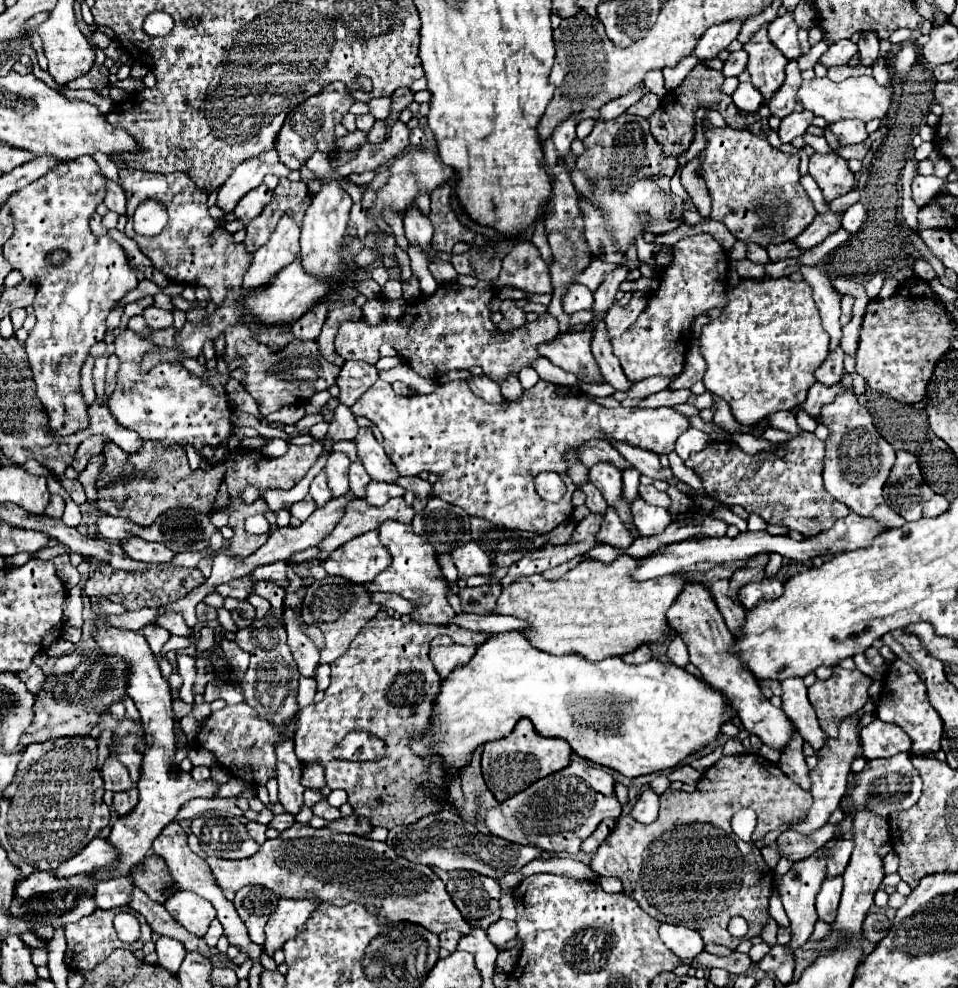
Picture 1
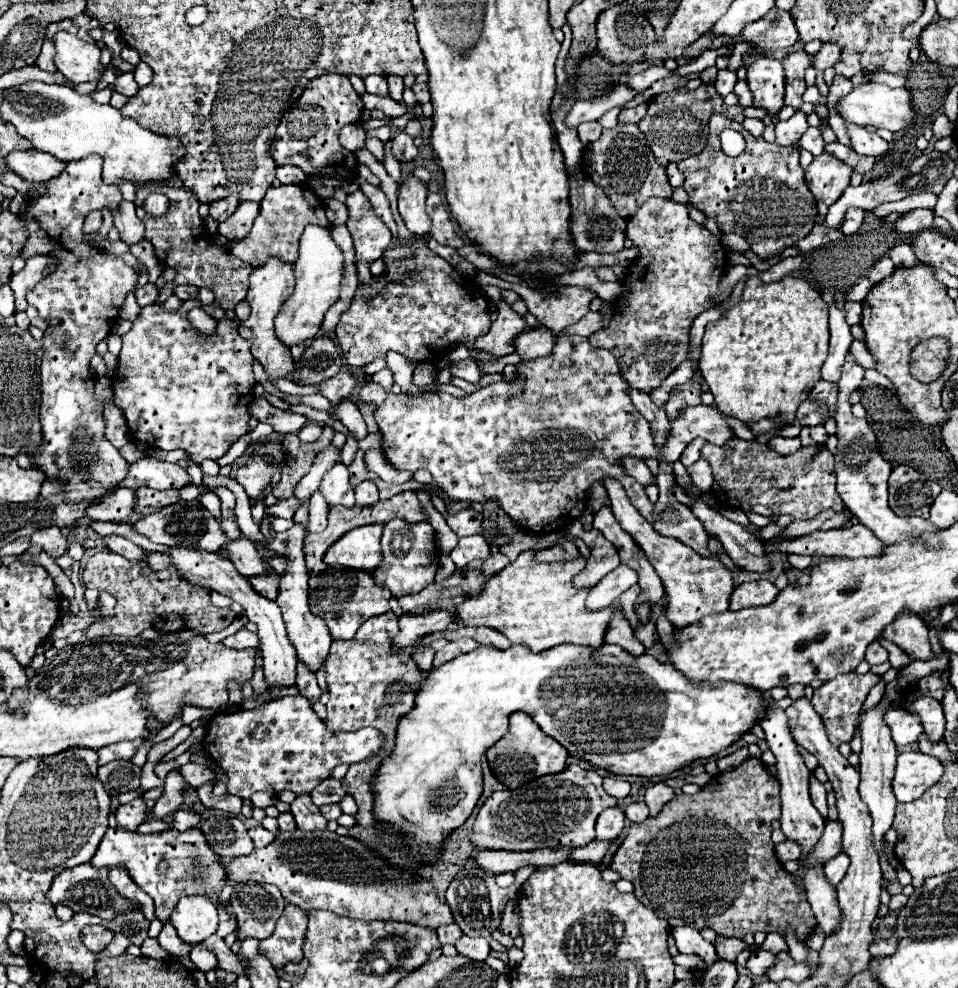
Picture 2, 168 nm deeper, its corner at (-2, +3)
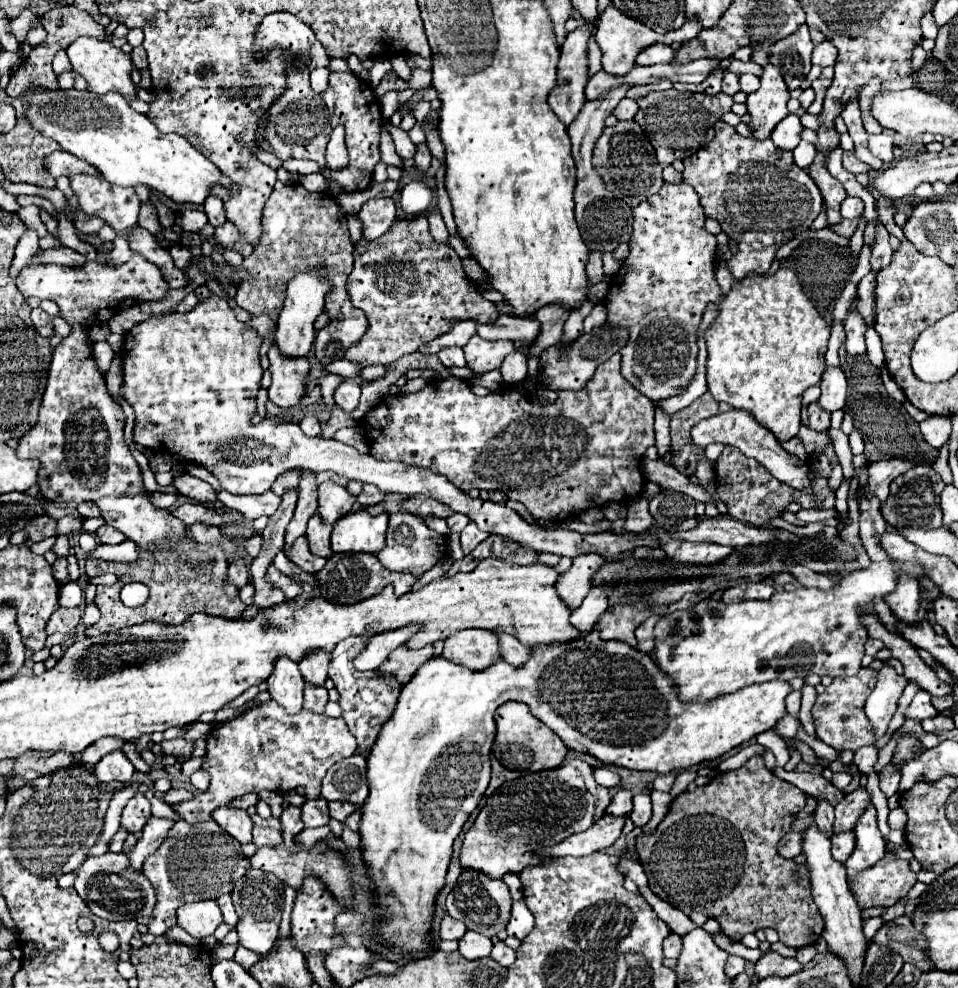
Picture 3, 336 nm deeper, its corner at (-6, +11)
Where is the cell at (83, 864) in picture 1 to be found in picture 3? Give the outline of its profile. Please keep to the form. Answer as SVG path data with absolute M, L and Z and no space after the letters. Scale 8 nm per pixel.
M177 820L159 850L143 864L143 874L151 880L157 894L157 906L153 910L155 920L149 924L149 932L161 936L175 926L175 910L185 902L219 898L221 894L231 892L235 882L247 872L245 868L249 868L249 860L243 856L241 844L223 832L213 820L195 826Z

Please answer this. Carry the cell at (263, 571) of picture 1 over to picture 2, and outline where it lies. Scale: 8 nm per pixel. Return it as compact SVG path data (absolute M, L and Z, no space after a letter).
M239 538L229 542L225 546L225 552L229 554L229 560L235 564L237 572L247 578L267 572L265 558L259 554L257 546L249 538Z

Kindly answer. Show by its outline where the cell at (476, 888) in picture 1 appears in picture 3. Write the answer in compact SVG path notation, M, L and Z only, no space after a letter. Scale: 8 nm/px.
M465 868L457 884L453 886L453 890L447 896L447 912L453 918L461 920L469 930L475 930L475 932L481 932L493 938L509 922L511 894L503 880L491 880L489 876L483 876L483 872L473 872L471 868Z

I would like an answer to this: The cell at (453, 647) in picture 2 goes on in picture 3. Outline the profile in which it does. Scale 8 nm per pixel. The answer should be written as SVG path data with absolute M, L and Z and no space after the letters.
M481 628L461 630L445 640L443 658L459 662L471 670L483 670L499 658L497 636Z

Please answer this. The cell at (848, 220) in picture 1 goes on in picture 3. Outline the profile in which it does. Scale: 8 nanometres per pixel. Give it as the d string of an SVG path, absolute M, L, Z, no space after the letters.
M847 196L841 204L841 216L847 218L847 220L855 220L863 214L863 202L861 198L853 198L853 196Z

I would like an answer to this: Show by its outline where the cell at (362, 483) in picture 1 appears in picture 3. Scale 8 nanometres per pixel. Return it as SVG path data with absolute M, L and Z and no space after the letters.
M363 484L363 490L361 490L361 494L357 496L357 500L359 500L359 504L377 504L377 502L381 502L385 498L385 492L381 492L379 488L375 488L375 486L371 486L371 484Z

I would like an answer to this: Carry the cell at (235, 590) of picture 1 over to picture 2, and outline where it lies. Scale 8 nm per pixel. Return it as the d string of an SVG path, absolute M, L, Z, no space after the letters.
M269 570L265 574L257 574L257 576L251 576L249 578L251 586L265 598L269 600L275 600L277 598L277 592L279 592L279 574L275 570Z

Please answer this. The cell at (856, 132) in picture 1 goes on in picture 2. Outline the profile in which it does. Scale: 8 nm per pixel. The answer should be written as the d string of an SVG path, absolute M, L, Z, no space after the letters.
M849 124L847 130L851 136L853 150L857 154L879 158L879 156L885 156L889 152L889 144L883 138L879 138L875 132L867 132L865 128L861 128L857 124Z

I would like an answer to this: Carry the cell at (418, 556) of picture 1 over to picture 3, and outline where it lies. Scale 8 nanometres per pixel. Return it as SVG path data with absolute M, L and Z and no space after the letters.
M397 512L389 516L387 528L387 546L377 554L383 568L393 572L409 572L415 578L421 578L427 570L431 570L443 556L447 554L447 538L429 530L425 520L415 514Z

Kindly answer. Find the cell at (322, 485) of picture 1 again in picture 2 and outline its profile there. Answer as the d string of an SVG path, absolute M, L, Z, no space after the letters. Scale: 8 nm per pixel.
M315 492L311 496L311 504L309 504L309 524L307 530L309 532L323 532L327 528L327 502L323 500L323 496L319 496L319 492Z

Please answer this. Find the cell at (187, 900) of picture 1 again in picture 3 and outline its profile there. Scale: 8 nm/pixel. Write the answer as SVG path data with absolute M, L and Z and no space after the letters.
M199 900L199 902L183 904L177 910L177 924L197 940L213 934L221 922L223 922L223 914L217 900Z

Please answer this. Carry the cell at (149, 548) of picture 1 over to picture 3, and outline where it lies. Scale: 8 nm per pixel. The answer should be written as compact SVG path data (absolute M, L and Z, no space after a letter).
M103 524L95 534L97 534L97 538L99 538L101 544L121 544L125 540L123 534L119 530L111 528L109 524Z

